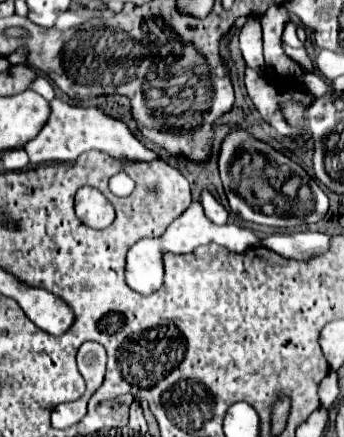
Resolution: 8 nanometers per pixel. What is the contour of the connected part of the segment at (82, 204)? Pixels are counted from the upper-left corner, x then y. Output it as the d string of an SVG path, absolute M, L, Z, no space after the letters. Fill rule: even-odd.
M82 187L76 193L76 215L94 229L104 229L114 221L114 207L94 187Z

